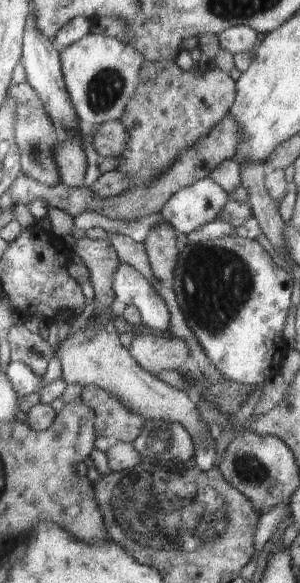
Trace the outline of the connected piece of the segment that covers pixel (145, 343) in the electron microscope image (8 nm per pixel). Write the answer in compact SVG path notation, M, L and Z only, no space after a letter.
M145 332L138 333L128 349L134 360L145 371L153 372L154 376L162 370L180 372L190 356L184 339L176 336L155 336Z

